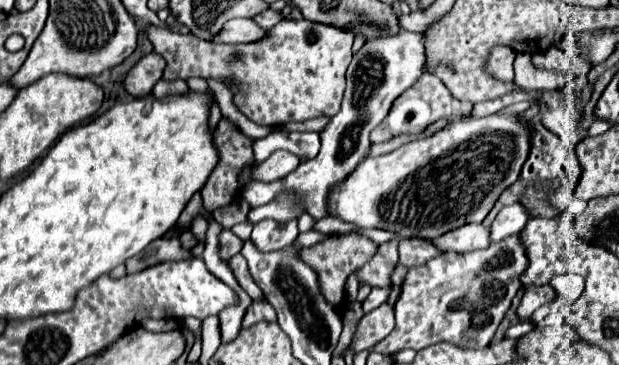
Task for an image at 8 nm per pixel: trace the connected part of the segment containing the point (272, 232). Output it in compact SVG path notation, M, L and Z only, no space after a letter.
M271 220L269 224L259 222L251 232L251 242L257 246L257 250L267 252L267 250L283 248L285 244L290 244L298 234L297 220L287 220L287 222Z

